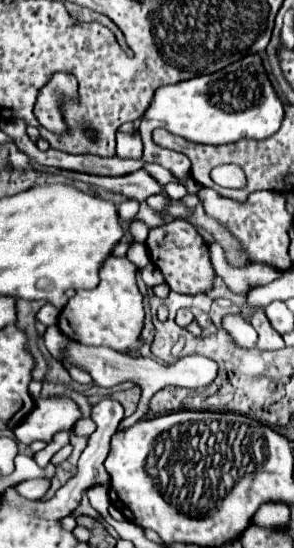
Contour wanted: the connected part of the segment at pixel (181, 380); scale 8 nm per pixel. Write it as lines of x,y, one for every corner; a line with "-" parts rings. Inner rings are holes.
69,343
69,347
65,349
65,355
67,359
77,365
77,367
83,367
85,371
89,371
89,375
93,377
93,381
99,385
99,387
113,387
113,385
119,385
123,381
133,381
135,385
139,385
143,389
143,395
141,395
141,401
139,401
139,407
137,411
123,419
123,423
120,423
117,431
122,431
125,427
131,427
133,423
137,423
139,419
143,419
147,415
147,405
149,405
149,399
163,387
185,387
185,389
197,389
197,387
205,387
209,385
215,375
217,375
217,363
209,357
203,357
203,355
189,355
189,357
181,357
179,361
175,361
173,365
163,365
155,359
143,359
143,357
129,357
125,353
119,353
119,351
113,351
113,349
107,349
107,347
89,347
89,345
81,345
81,343

